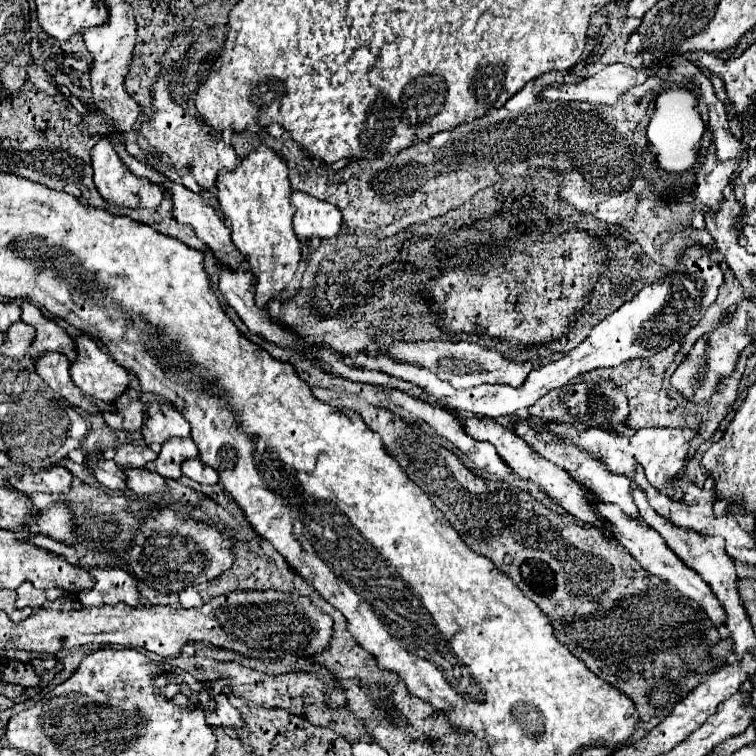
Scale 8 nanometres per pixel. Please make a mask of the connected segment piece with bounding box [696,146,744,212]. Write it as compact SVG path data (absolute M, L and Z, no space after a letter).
M710 146L706 160L700 164L700 168L696 172L696 178L698 178L696 202L700 204L702 212L706 212L710 208L712 210L718 208L718 204L722 200L722 194L724 194L724 188L730 182L730 176L734 172L738 172L742 160L744 160L744 156L740 156L738 160L720 162L714 154L714 146Z

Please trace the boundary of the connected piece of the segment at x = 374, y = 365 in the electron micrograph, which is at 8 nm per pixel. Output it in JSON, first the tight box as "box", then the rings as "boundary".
{"box":[342,246,722,416],"boundary":[[[692,246],[684,252],[680,258],[680,264],[674,272],[668,274],[668,282],[656,282],[650,286],[644,286],[632,300],[624,302],[618,310],[614,310],[610,316],[606,316],[600,324],[592,328],[592,332],[580,342],[576,348],[566,352],[562,358],[552,360],[540,368],[534,368],[522,386],[512,388],[506,384],[480,384],[470,390],[456,390],[450,386],[450,382],[440,380],[434,376],[434,372],[414,366],[414,364],[400,364],[392,360],[390,356],[372,356],[368,352],[358,352],[354,356],[342,356],[342,362],[356,368],[386,372],[394,378],[402,378],[412,382],[414,386],[422,388],[426,394],[434,396],[434,404],[452,408],[456,412],[474,412],[478,416],[512,416],[516,412],[526,410],[532,406],[540,396],[550,392],[552,388],[568,384],[574,376],[604,368],[604,366],[618,366],[632,358],[648,358],[664,348],[668,348],[672,342],[678,342],[684,338],[684,334],[698,324],[704,310],[710,306],[710,302],[716,300],[718,288],[722,284],[722,270],[718,264],[714,264],[708,256],[708,252],[702,246]]]}

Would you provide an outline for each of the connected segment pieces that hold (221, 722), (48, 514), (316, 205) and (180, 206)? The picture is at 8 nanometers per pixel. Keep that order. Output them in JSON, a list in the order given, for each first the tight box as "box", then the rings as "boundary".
[{"box":[202,680,242,726],"boundary":[[[204,680],[202,684],[204,684],[206,692],[210,694],[210,700],[214,700],[214,710],[206,712],[206,720],[212,726],[240,726],[242,724],[240,712],[230,704],[228,696],[224,692],[216,692],[212,688],[210,680]]]},{"box":[28,506,76,544],"boundary":[[[54,506],[54,508],[42,512],[32,522],[28,522],[28,528],[30,528],[30,532],[46,534],[54,540],[72,544],[76,540],[76,536],[72,534],[72,522],[70,520],[72,520],[72,514],[66,506]]]},{"box":[292,192,342,240],"boundary":[[[294,192],[292,204],[296,206],[292,224],[300,240],[312,240],[314,236],[332,238],[340,232],[342,214],[334,204],[318,200],[304,192]]]},{"box":[160,174,242,268],"boundary":[[[162,174],[162,180],[160,180],[160,182],[162,182],[162,188],[170,190],[172,204],[174,204],[174,208],[172,208],[174,218],[176,218],[180,224],[192,226],[194,232],[196,232],[196,236],[198,236],[204,244],[210,246],[210,250],[214,252],[214,256],[216,256],[222,264],[226,264],[226,266],[230,266],[230,268],[236,268],[236,266],[242,262],[242,254],[234,248],[234,244],[232,244],[232,240],[230,240],[230,228],[224,226],[224,222],[222,222],[220,216],[214,212],[214,208],[206,202],[206,198],[204,198],[202,194],[192,192],[192,190],[186,188],[186,186],[182,186],[182,184],[178,184],[178,182],[170,180],[170,178],[166,178],[164,174]]]}]

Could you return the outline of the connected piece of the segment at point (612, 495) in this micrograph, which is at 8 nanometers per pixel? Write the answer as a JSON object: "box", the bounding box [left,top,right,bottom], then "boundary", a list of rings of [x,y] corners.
{"box":[516,424,640,520],"boundary":[[[518,424],[516,428],[516,434],[520,434],[522,438],[528,440],[528,444],[548,462],[554,462],[556,466],[562,466],[580,486],[584,486],[588,492],[594,494],[596,500],[604,502],[604,504],[614,504],[618,506],[626,516],[634,518],[634,520],[640,520],[638,518],[638,508],[632,500],[632,480],[626,478],[626,476],[620,476],[620,474],[612,474],[612,472],[606,472],[606,468],[602,468],[602,464],[598,464],[596,460],[590,460],[590,456],[582,456],[582,452],[578,452],[578,448],[570,448],[570,444],[550,444],[548,440],[538,440],[534,436],[534,432],[530,432],[530,428],[526,428],[526,424]]]}

